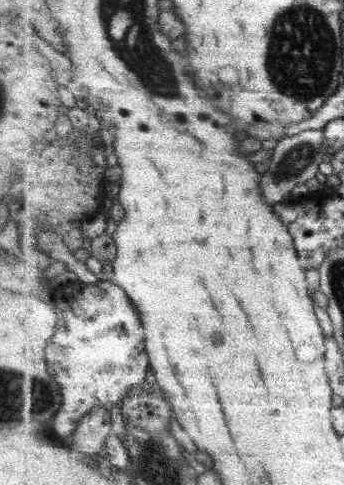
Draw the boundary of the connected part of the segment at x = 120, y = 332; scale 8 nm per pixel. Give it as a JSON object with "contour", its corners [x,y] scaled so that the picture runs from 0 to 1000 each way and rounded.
{"contour":[[[227,577],[227,592],[238,596],[227,621],[180,625],[174,600],[157,610],[154,627],[174,662],[134,724],[142,767],[177,794],[183,819],[183,837],[134,889],[201,922],[212,922],[209,899],[256,852],[285,839],[326,843],[384,798],[424,781],[439,761],[422,676],[366,600],[328,579],[253,586]]]}

